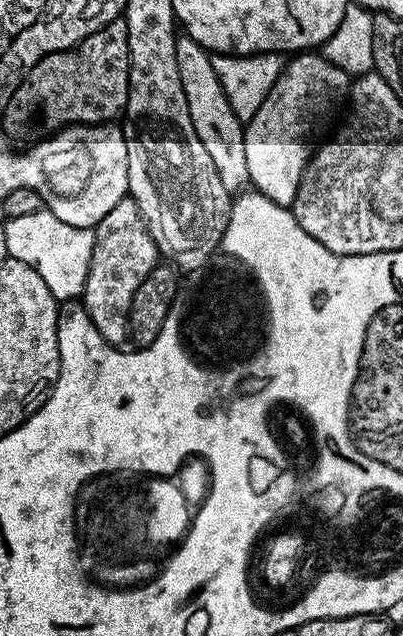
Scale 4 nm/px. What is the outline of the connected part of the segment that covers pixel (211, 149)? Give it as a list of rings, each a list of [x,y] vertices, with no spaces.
[[[180,35],[175,41],[177,46],[177,74],[181,74],[181,86],[185,90],[185,98],[189,102],[189,118],[193,122],[193,130],[197,138],[201,138],[201,146],[209,158],[213,158],[213,166],[217,166],[217,174],[221,174],[221,182],[228,192],[235,194],[246,189],[249,184],[249,166],[245,162],[244,121],[233,114],[233,106],[223,93],[221,82],[213,70],[212,53],[202,48],[192,36]]]

